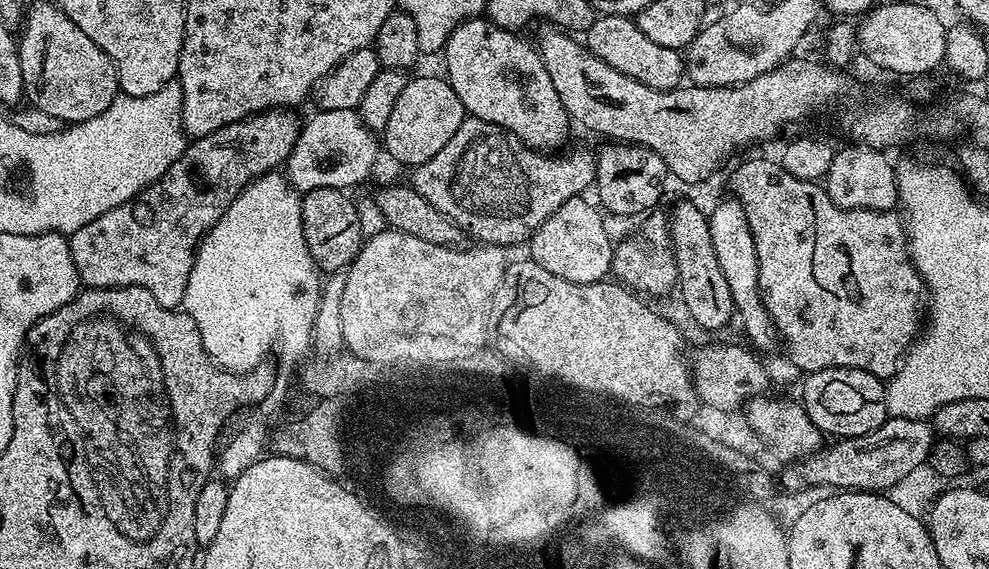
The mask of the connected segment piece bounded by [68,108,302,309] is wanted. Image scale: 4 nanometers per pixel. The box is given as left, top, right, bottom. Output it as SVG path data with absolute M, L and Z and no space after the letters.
M286 108L253 112L244 120L222 126L222 130L214 130L214 134L195 137L161 180L155 180L149 188L143 188L130 202L114 206L114 210L106 210L106 214L86 222L82 230L71 233L68 245L81 285L90 288L138 286L150 290L150 294L154 294L164 308L179 309L184 303L190 270L196 261L200 241L219 220L224 219L226 210L240 192L253 180L279 169L294 150L302 127L294 113Z

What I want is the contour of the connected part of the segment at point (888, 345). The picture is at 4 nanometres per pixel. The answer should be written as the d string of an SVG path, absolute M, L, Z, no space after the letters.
M775 159L748 160L745 164L738 165L732 176L732 188L736 191L733 192L735 199L739 200L746 210L746 218L754 234L754 246L760 267L760 297L774 322L782 348L784 344L789 358L792 359L789 360L791 367L800 369L804 374L827 368L857 368L881 378L893 376L902 357L917 339L918 325L926 308L924 279L908 257L908 238L903 219L895 211L874 212L870 208L840 208L828 197L827 188L811 180L794 178L794 174L786 174L784 167Z

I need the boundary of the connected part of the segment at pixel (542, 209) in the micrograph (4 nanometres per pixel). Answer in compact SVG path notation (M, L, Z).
M468 116L462 122L462 126L458 126L458 134L454 134L454 138L450 138L450 142L446 142L446 146L442 146L442 150L438 150L438 154L434 154L434 158L415 165L413 172L416 173L413 174L412 180L410 179L410 184L418 194L422 194L422 198L426 198L426 202L430 202L430 206L434 206L434 210L442 210L442 214L446 214L446 218L450 218L460 228L465 229L469 237L477 236L477 241L501 246L520 244L523 240L525 243L531 241L532 235L538 230L538 226L542 226L542 222L546 222L546 218L550 218L550 214L554 214L554 210L558 210L558 206L562 206L562 202L587 193L587 188L593 187L596 179L596 152L588 148L571 148L569 147L563 154L537 152L534 148L526 147L518 137L511 136L505 128L480 120L476 116Z

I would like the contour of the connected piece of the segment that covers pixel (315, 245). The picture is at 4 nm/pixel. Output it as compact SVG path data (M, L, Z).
M315 188L303 193L302 230L306 234L306 246L317 268L325 273L344 272L360 252L366 234L358 222L357 201L351 200L347 191L339 188Z

